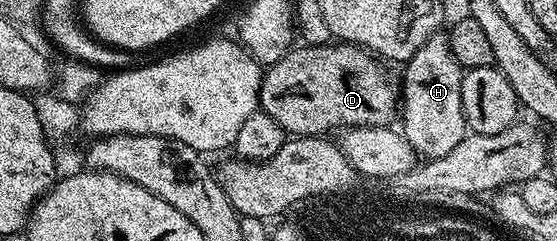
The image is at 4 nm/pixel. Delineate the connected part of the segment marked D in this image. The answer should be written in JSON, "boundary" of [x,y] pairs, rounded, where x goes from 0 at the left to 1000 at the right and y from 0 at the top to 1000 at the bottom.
{"boundary":[[[589,178],[546,183],[540,203],[524,199],[501,253],[474,299],[465,353],[465,452],[504,510],[510,556],[533,568],[578,568],[594,548],[614,544],[639,519],[695,519],[700,485],[711,481],[720,436],[720,386],[695,324],[682,241],[664,224],[645,187]]]}

